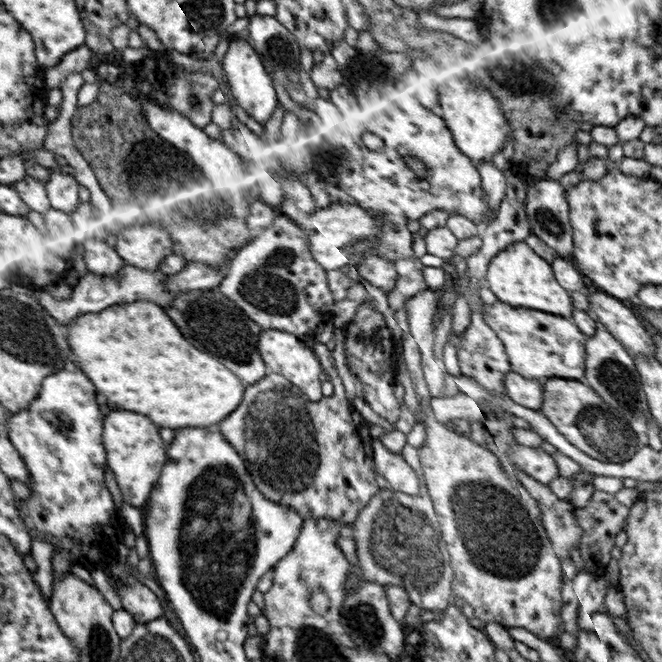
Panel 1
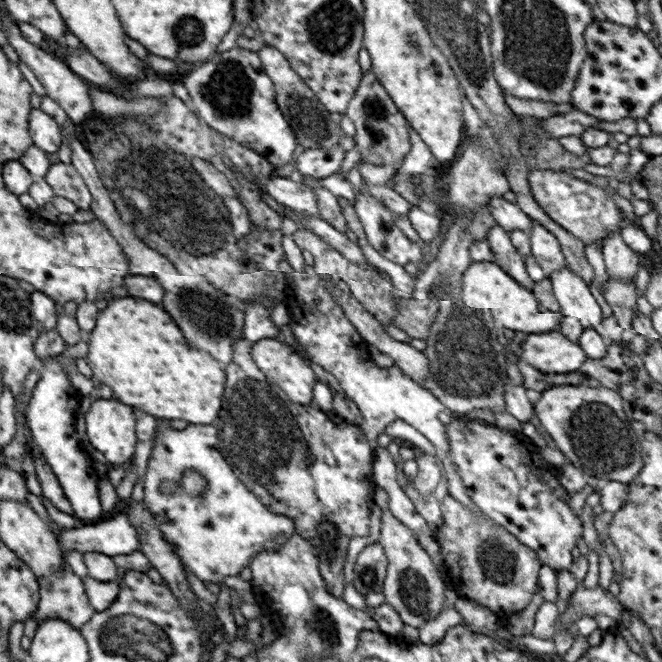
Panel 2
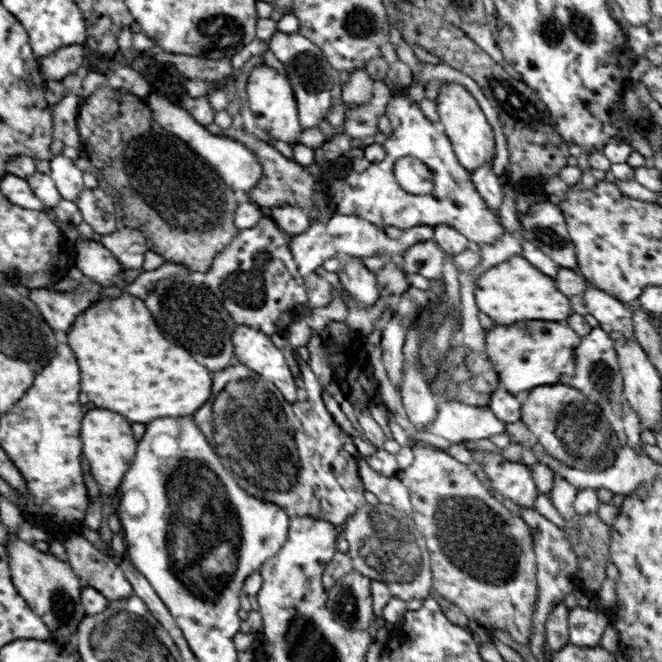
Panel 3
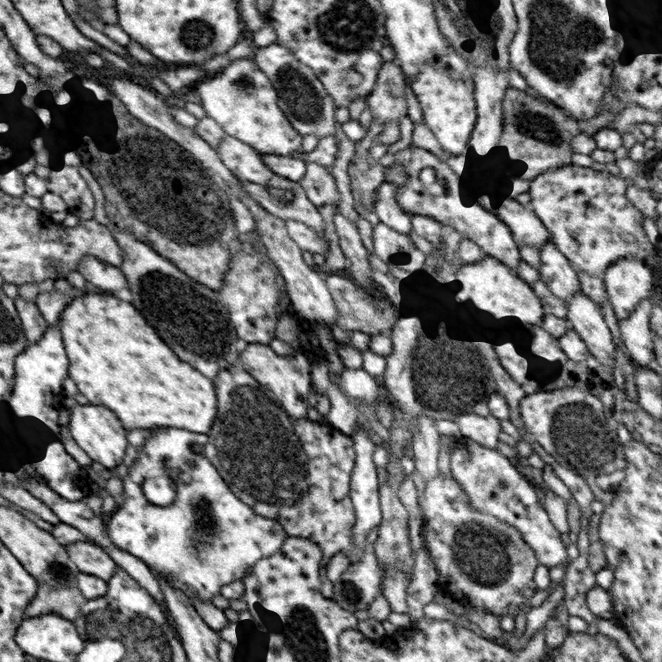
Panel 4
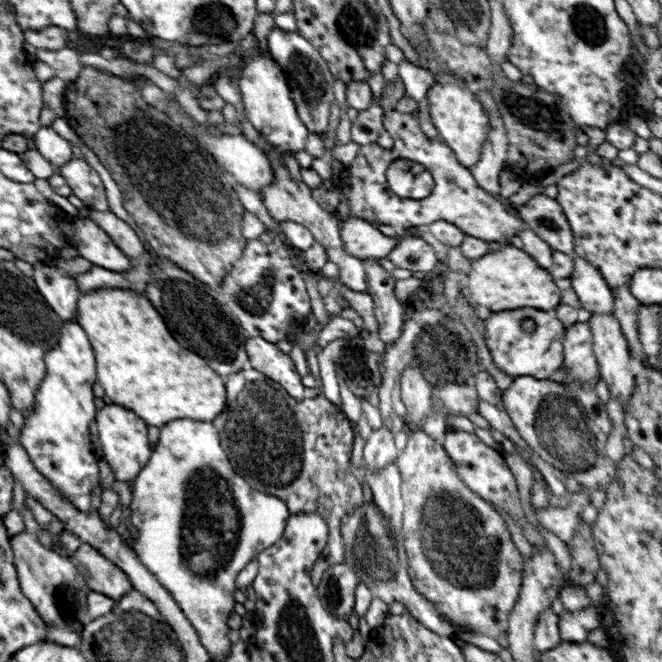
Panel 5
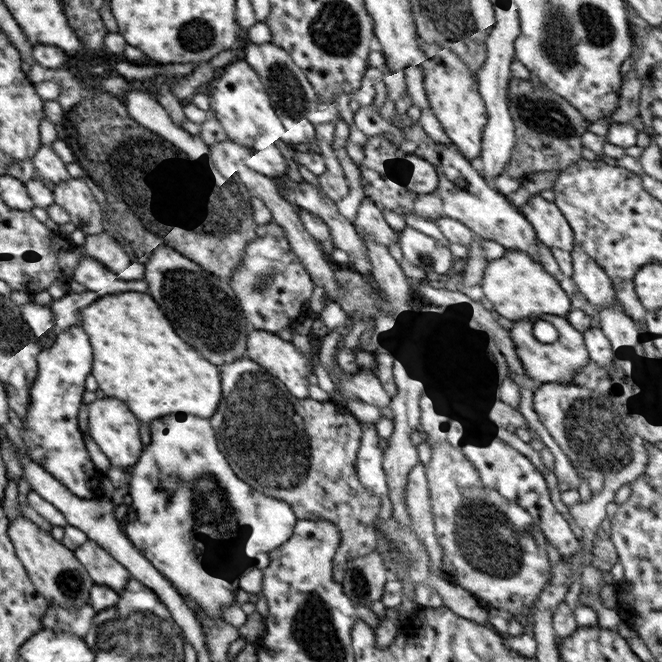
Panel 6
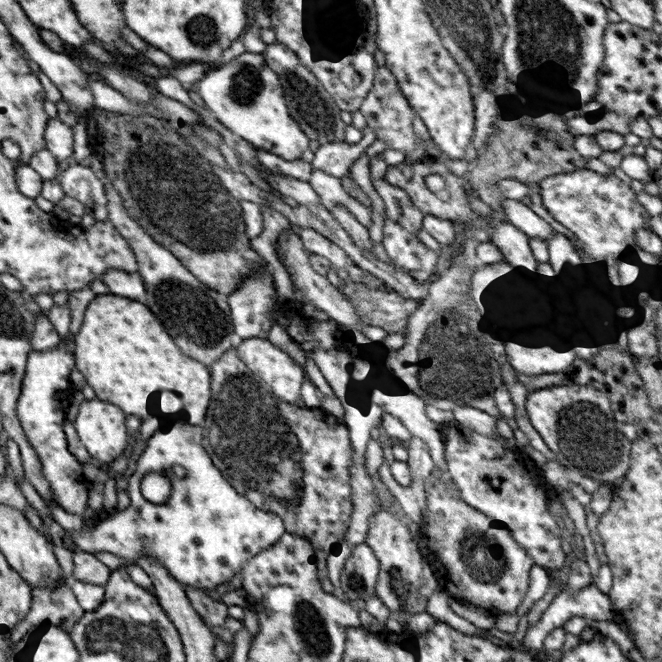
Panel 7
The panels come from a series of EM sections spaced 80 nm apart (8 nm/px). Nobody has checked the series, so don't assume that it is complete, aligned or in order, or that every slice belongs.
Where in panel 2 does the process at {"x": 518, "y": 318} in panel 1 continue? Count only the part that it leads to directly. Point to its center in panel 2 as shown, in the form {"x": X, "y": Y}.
{"x": 547, "y": 352}

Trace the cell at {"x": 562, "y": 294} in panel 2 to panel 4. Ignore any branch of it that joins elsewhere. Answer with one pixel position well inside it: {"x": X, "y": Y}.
{"x": 586, "y": 315}

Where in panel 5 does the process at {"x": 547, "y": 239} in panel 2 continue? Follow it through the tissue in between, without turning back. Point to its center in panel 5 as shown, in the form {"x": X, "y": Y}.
{"x": 593, "y": 290}

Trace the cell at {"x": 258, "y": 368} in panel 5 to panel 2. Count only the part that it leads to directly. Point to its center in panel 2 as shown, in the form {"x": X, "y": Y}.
{"x": 286, "y": 368}

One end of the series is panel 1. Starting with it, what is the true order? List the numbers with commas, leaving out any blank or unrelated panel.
1, 3, 5, 6, 4, 7, 2

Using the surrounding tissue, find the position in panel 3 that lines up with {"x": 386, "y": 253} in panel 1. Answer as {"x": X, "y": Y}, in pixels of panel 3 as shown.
{"x": 370, "y": 272}

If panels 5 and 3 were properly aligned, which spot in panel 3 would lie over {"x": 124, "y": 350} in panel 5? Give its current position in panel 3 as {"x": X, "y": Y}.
{"x": 111, "y": 357}

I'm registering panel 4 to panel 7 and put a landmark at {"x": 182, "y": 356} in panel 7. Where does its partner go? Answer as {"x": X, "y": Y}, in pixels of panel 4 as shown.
{"x": 181, "y": 361}

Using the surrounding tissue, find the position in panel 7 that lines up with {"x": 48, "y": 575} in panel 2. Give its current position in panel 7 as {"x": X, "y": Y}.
{"x": 36, "y": 574}

